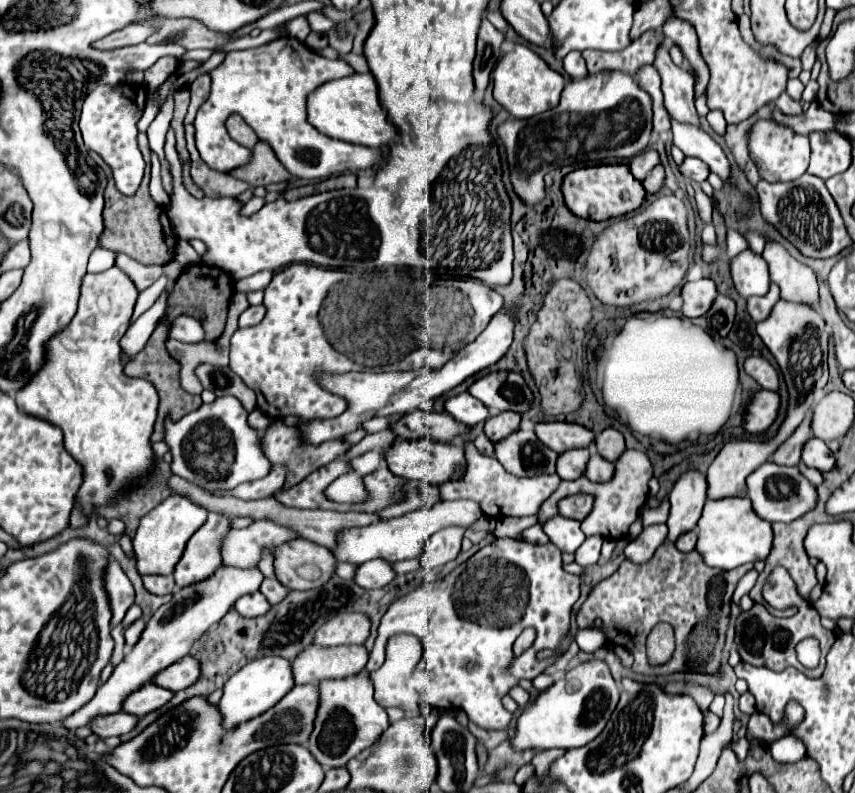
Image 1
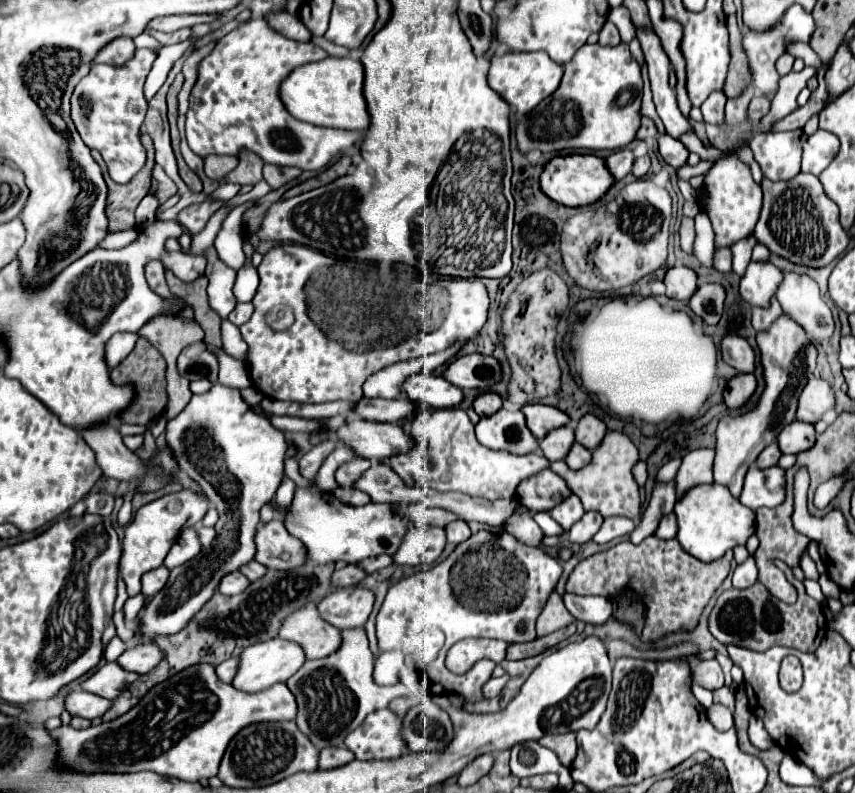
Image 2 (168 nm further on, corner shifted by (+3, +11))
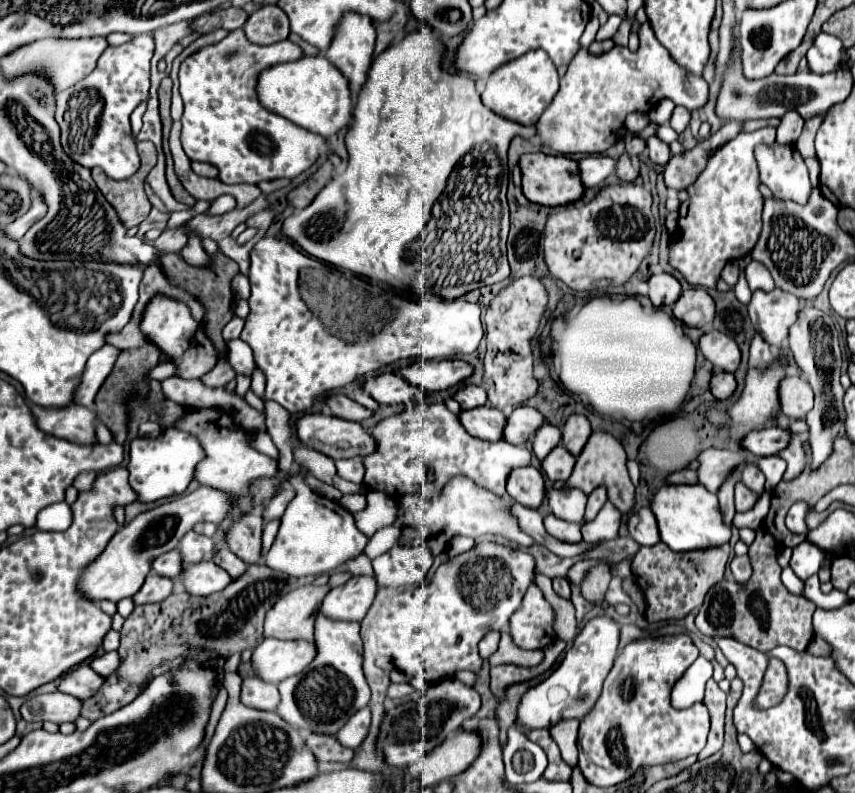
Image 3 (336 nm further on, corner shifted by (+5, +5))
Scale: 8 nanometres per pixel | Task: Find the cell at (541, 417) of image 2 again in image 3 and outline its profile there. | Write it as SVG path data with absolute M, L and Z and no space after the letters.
M528 405L516 407L506 421L506 429L504 429L504 439L512 445L524 445L534 431L538 431L538 427L542 427L542 423L546 423L546 417Z

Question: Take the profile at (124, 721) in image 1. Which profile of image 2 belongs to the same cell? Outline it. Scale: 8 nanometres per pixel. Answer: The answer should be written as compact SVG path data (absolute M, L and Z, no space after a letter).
M72 691L68 693L66 701L64 701L64 709L74 717L84 717L84 719L96 719L100 717L100 713L104 713L104 709L108 709L108 705L112 705L112 701L92 695L88 691Z

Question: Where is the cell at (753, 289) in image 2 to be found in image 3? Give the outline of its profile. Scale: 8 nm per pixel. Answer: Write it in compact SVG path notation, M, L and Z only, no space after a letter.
M780 287L772 291L756 289L752 291L752 299L748 303L748 315L752 319L754 329L772 347L782 345L788 335L788 327L796 321L798 309L798 297L790 295L788 291L780 291Z

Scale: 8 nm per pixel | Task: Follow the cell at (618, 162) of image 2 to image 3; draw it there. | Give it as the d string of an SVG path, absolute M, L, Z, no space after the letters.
M592 155L586 159L580 159L580 177L586 187L602 187L610 175L616 173L616 159L606 155Z

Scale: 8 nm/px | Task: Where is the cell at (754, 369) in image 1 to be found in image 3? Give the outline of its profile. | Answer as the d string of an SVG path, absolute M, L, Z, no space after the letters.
M708 331L700 337L700 351L704 357L714 365L718 371L730 371L734 373L740 367L742 353L734 339L728 335L722 335L720 331Z

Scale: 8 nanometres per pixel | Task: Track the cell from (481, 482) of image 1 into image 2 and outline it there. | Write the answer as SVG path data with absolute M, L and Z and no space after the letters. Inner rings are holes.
M460 407L452 409L424 409L406 425L406 433L414 439L414 447L406 453L382 459L406 485L436 489L436 491L460 491L484 499L508 499L516 495L516 485L548 467L548 459L540 453L514 455L508 451L494 451L476 441L474 425ZM428 457L432 469L420 467L420 459Z

